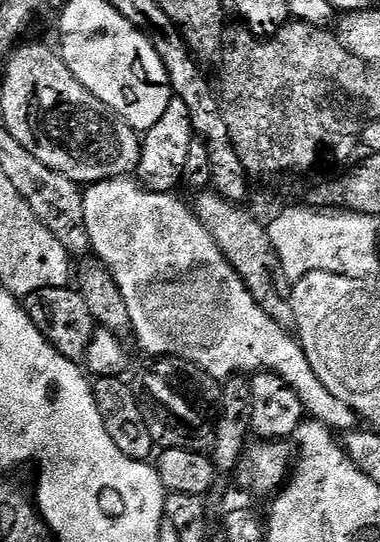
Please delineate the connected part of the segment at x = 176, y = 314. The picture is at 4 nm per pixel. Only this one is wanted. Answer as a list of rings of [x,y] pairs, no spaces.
[[[120,179],[90,186],[84,192],[83,202],[94,256],[113,275],[125,299],[125,307],[129,307],[133,334],[145,352],[155,357],[180,357],[196,365],[201,372],[216,377],[219,383],[245,373],[275,373],[300,397],[308,418],[321,422],[332,431],[356,428],[356,413],[341,403],[341,399],[333,399],[333,395],[325,391],[325,383],[321,383],[321,379],[313,375],[313,367],[309,367],[303,346],[255,302],[235,268],[227,262],[194,212],[188,206],[186,209],[175,195],[153,193],[138,180]]]

